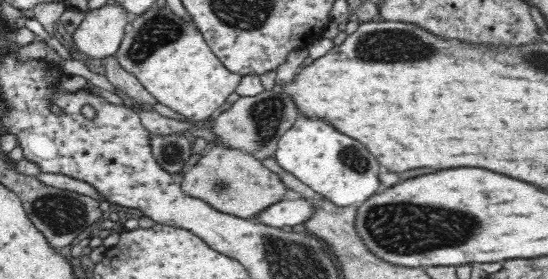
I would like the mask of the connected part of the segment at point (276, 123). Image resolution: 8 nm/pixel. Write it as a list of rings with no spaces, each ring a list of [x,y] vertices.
[[[273,88],[265,89],[254,97],[240,96],[230,107],[211,118],[203,124],[214,135],[212,140],[206,140],[207,149],[213,146],[223,146],[244,150],[262,162],[265,158],[274,155],[279,139],[288,131],[288,128],[292,128],[292,125],[296,123],[298,108],[288,93]]]

